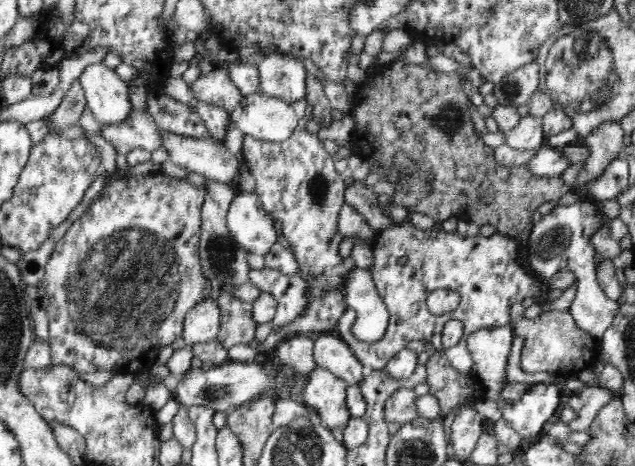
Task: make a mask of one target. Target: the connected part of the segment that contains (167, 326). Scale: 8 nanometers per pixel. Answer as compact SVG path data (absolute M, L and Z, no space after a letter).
M155 172L146 177L117 179L105 184L103 190L98 194L99 197L92 202L83 216L71 224L71 228L59 240L55 249L53 249L49 262L47 262L44 280L37 285L40 306L46 309L49 318L48 344L53 365L71 367L85 377L93 376L99 371L113 375L150 373L152 364L156 362L160 350L182 337L182 324L185 315L190 308L209 299L209 294L214 289L211 281L203 275L203 264L201 264L198 250L201 242L204 195L205 188L203 186L195 187L186 180L178 179L163 172Z

